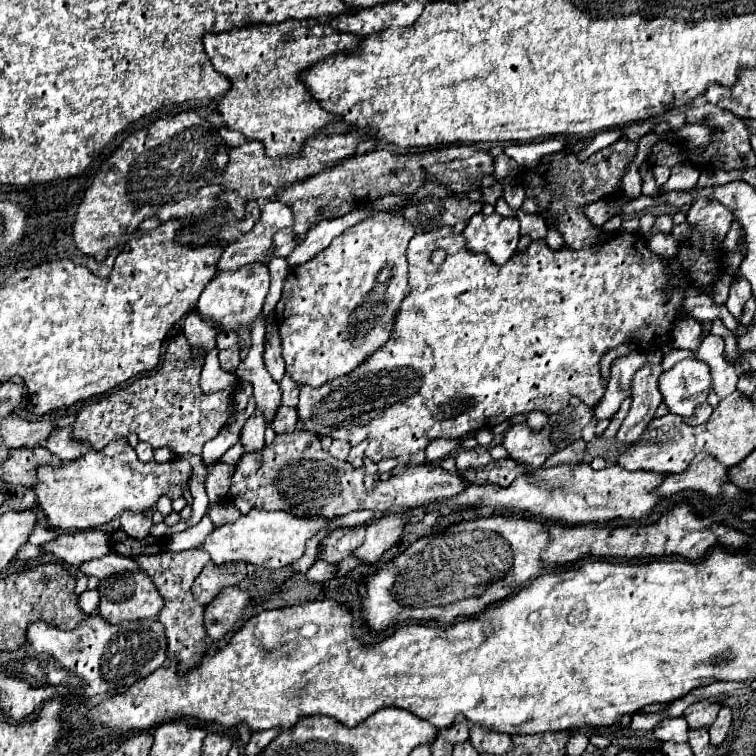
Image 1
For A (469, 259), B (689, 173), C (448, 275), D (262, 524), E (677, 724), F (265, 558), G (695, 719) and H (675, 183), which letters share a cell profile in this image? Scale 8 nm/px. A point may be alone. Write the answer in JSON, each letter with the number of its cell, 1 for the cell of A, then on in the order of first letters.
{"A":1,"B":2,"C":1,"D":3,"E":4,"F":3,"G":5,"H":2}

